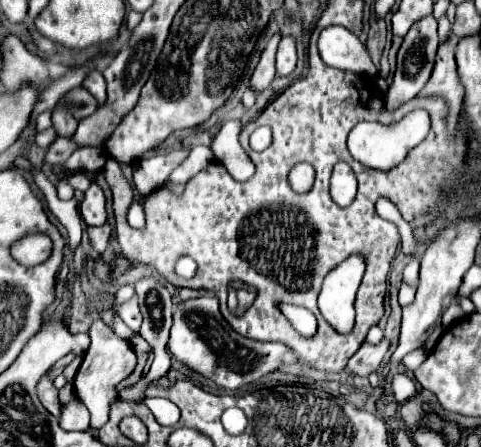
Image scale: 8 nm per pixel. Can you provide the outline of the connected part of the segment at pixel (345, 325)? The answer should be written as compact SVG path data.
M349 256L349 260L343 260L325 276L323 290L319 294L319 312L341 334L353 330L355 298L363 272L365 262L361 256Z

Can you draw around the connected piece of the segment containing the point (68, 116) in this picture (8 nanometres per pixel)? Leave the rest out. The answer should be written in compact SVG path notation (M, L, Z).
M57 104L53 110L53 126L59 136L73 136L75 128L77 128L77 120L65 106Z

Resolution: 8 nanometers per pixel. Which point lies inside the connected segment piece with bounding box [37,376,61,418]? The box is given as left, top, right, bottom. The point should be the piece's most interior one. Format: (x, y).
(47, 392)

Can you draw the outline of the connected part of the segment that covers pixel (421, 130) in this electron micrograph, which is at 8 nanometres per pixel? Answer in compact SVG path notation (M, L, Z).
M421 108L409 112L407 116L403 116L399 122L393 124L379 124L379 122L359 122L347 138L347 148L351 152L351 156L365 164L367 168L375 168L375 170L391 170L393 166L397 166L399 162L405 160L405 156L409 154L409 150L413 150L419 142L425 140L425 136L429 134L431 122L429 122L429 114Z

